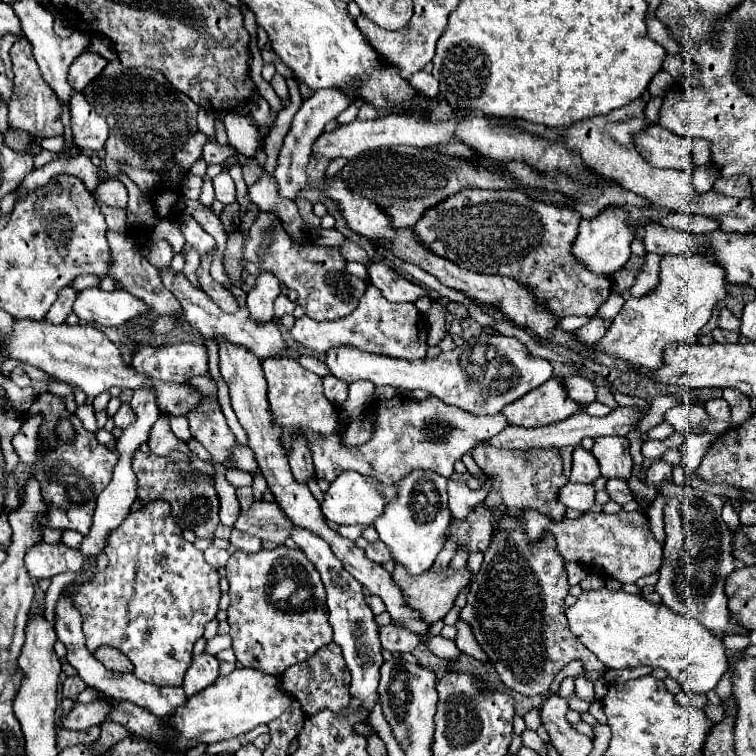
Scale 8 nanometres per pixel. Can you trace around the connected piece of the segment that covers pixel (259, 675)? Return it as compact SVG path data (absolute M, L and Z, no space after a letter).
M235 669L227 677L219 675L205 691L199 691L197 695L187 697L185 707L173 715L173 719L167 719L169 727L177 727L177 743L157 743L161 751L167 753L185 753L191 747L197 747L201 743L209 745L215 741L231 739L243 733L249 733L253 727L269 723L277 719L281 713L285 713L291 705L289 695L281 691L279 679L273 675L267 675L257 669Z

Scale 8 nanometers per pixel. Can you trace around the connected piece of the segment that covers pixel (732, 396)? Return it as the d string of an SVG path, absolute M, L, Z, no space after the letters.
M725 389L723 391L723 397L725 401L729 404L731 409L731 421L733 426L738 426L749 419L753 415L753 409L749 405L749 399L745 399L743 395L737 395L737 391L731 391L731 389Z

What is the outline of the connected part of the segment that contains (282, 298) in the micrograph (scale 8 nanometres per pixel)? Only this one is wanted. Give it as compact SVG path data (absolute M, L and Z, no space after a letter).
M281 293L281 295L275 299L275 317L277 317L277 319L283 317L285 313L293 313L293 309L295 309L295 303L289 301L287 295Z

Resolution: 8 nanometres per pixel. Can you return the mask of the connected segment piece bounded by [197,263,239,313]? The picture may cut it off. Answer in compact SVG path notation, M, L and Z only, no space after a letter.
M201 263L201 271L199 271L199 283L201 283L201 289L215 301L215 305L219 305L221 311L225 313L233 313L239 309L235 297L229 293L229 289L225 289L221 283L217 283L211 275L209 275L209 267L211 263Z

